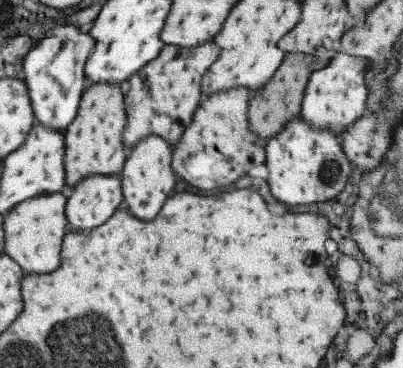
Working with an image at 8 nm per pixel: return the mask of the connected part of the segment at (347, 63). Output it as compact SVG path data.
M336 53L330 57L325 67L313 70L302 95L299 113L301 119L313 128L328 129L334 136L354 124L367 110L367 89L363 84L363 75L368 69L366 63L368 61L364 57Z

